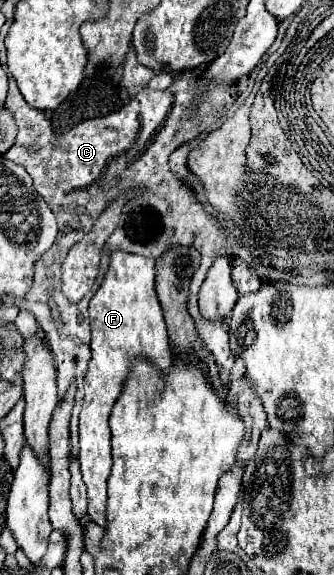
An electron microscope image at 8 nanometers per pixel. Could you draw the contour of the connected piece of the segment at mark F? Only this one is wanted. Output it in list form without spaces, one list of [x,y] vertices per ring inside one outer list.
[[[123,249],[111,251],[109,259],[103,283],[89,301],[91,361],[85,375],[85,399],[79,415],[79,463],[83,483],[87,485],[87,515],[101,527],[107,523],[107,477],[111,471],[111,431],[107,421],[129,373],[129,365],[137,355],[151,359],[151,363],[163,371],[171,365],[169,335],[155,293],[155,261]]]

